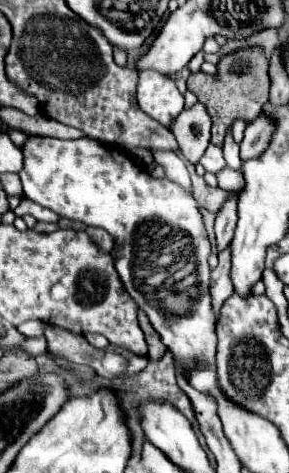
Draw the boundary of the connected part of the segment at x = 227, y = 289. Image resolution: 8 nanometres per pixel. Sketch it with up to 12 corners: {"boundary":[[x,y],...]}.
{"boundary":[[229,250],[211,270],[209,294],[215,318],[233,294],[229,282]]}

